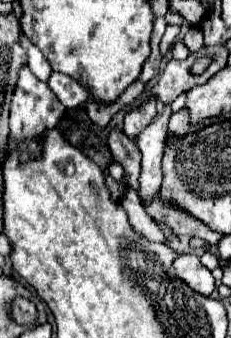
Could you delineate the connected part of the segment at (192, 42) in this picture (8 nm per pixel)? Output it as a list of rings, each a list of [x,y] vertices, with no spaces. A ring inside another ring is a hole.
[[[192,27],[184,36],[184,42],[190,52],[197,52],[204,46],[203,34],[198,27]]]

